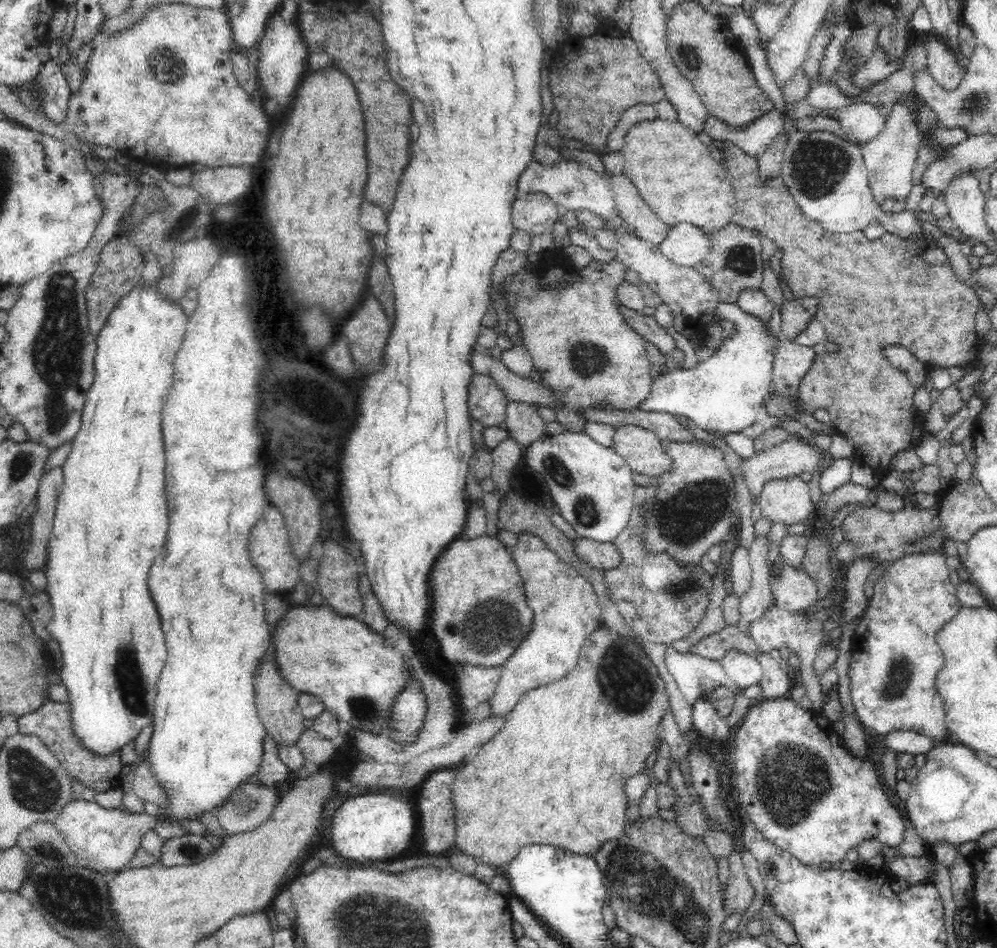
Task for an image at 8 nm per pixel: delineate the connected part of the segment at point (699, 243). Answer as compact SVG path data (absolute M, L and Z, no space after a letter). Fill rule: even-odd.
M682 222L668 229L659 249L675 265L693 267L703 261L710 252L709 236L702 232L701 228Z

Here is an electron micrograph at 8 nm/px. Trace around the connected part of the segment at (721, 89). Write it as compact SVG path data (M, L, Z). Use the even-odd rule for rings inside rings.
M698 5L686 6L689 7L678 6L667 18L667 46L679 72L703 101L707 114L728 126L740 128L775 108L774 101L757 84L745 48L732 34L726 21L706 13Z

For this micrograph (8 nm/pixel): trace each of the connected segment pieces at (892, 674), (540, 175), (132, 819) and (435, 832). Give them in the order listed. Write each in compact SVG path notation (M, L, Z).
M940 551L901 557L879 576L874 583L874 593L867 598L867 607L860 616L860 633L853 640L854 651L847 672L854 716L873 734L911 730L930 736L939 744L946 736L945 708L935 683L944 657L935 636L962 607L957 597L957 585L950 583L946 559L946 554Z
M563 158L560 162L546 167L532 160L519 176L515 199L525 198L527 194L537 192L548 195L558 206L562 205L574 212L578 209L590 210L606 223L611 222L616 226L624 227L628 233L633 233L631 227L618 217L608 177L594 172L586 163Z
M82 797L70 801L53 822L60 836L74 853L78 864L99 873L119 872L134 858L141 847L142 836L157 823L156 817L144 813L126 813L122 809L107 809Z
M442 769L432 773L422 782L420 798L415 802L418 803L418 812L420 820L418 821L418 836L424 836L426 852L430 855L446 855L448 849L453 848L454 832L456 830L456 807L452 803L452 784L457 774L456 769Z

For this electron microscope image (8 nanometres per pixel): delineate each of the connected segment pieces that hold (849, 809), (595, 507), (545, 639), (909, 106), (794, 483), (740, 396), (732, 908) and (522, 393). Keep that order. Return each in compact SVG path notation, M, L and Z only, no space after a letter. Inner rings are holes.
M783 697L768 701L761 700L753 704L748 714L744 716L744 720L741 720L736 728L738 732L735 736L734 772L736 772L735 787L738 791L740 806L748 813L750 823L754 823L754 827L764 835L766 840L776 845L776 847L790 852L790 854L794 855L796 859L805 865L830 866L831 864L841 862L846 858L848 849L852 848L852 846L858 846L863 840L876 839L895 850L902 842L902 838L904 838L905 827L900 816L900 811L890 803L888 795L884 792L878 776L879 765L874 764L869 758L861 759L853 755L851 751L846 749L841 737L830 726L829 720L824 718L824 716L815 714L808 709L804 710L798 703Z
M563 431L532 442L526 448L526 463L544 476L552 500L578 537L600 543L614 542L627 527L637 485L632 479L633 470L613 448L601 446L582 431Z
M517 533L517 536L517 544L510 549L510 555L513 556L524 581L524 594L528 598L530 609L534 612L534 626L532 626L532 632L528 634L528 638L522 640L522 644L516 648L512 656L504 661L495 693L489 700L491 716L507 715L518 704L518 699L524 692L561 679L572 671L578 662L584 641L603 622L601 609L598 607L598 595L594 592L592 584L573 567L562 561L538 536L530 533Z
M913 94L912 98L896 102L892 111L887 115L887 120L882 132L860 146L860 150L868 173L868 186L876 204L880 205L886 198L904 200L908 198L912 190L912 174L917 159L917 154L923 140L919 135L915 108L918 105L926 105L921 96Z
M800 476L765 483L758 502L763 518L788 527L806 520L813 511L808 484Z
M718 303L717 307L715 308L715 316L717 316L719 320L730 320L730 322L734 323L733 333L729 336L729 338L724 339L724 342L715 350L715 353L710 358L708 358L708 360L698 362L698 364L695 367L691 367L688 369L675 368L671 372L660 374L657 379L653 380L651 391L648 393L648 396L644 399L644 402L642 402L642 404L639 404L638 409L646 412L668 413L672 414L675 417L686 417L686 419L690 419L692 422L694 422L694 424L697 427L707 432L718 431L718 433L738 433L744 430L744 428L747 428L754 424L757 418L758 410L762 408L762 404L764 404L767 395L770 393L774 360L773 354L775 350L778 348L778 344L783 341L783 335L772 335L765 326L766 322L760 322L755 316L750 316L750 314L744 312L737 305L737 303Z
M735 851L729 854L729 877L723 890L723 908L728 916L746 911L754 900L754 887L748 881L744 872L744 864L740 853Z
M473 351L470 365L474 373L490 375L503 390L507 401L516 401L537 406L552 407L559 403L553 397L551 390L541 383L526 379L514 374L501 360L491 355L484 355Z

